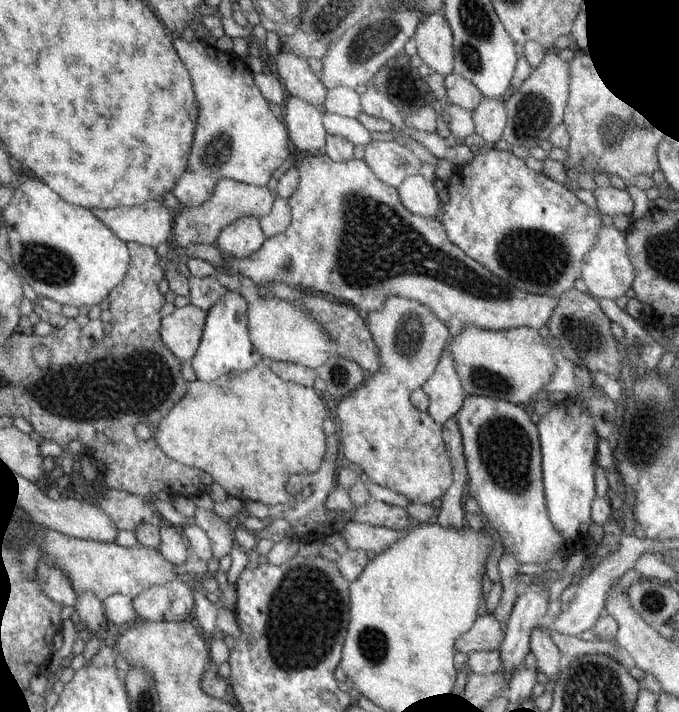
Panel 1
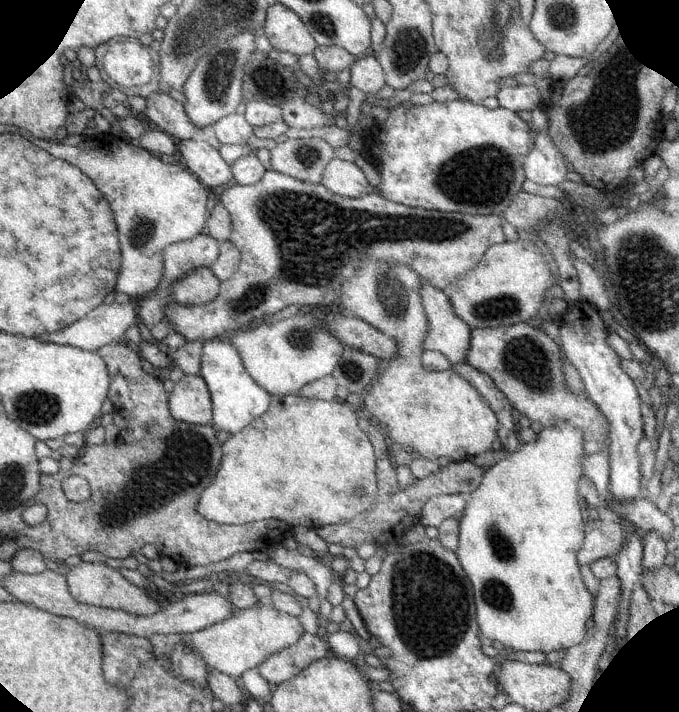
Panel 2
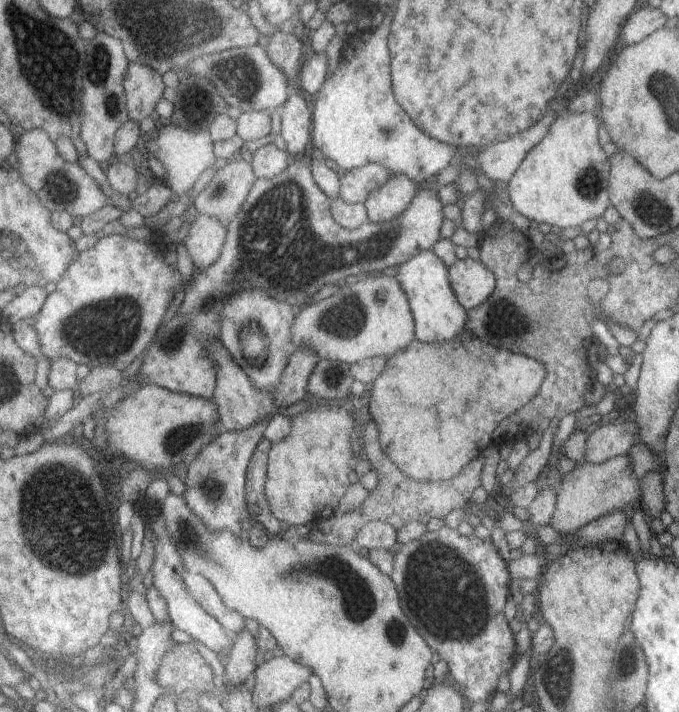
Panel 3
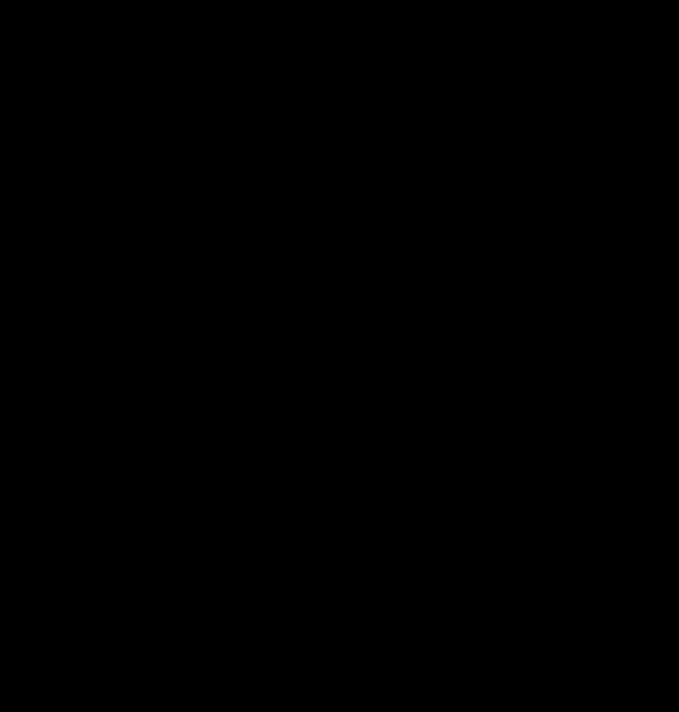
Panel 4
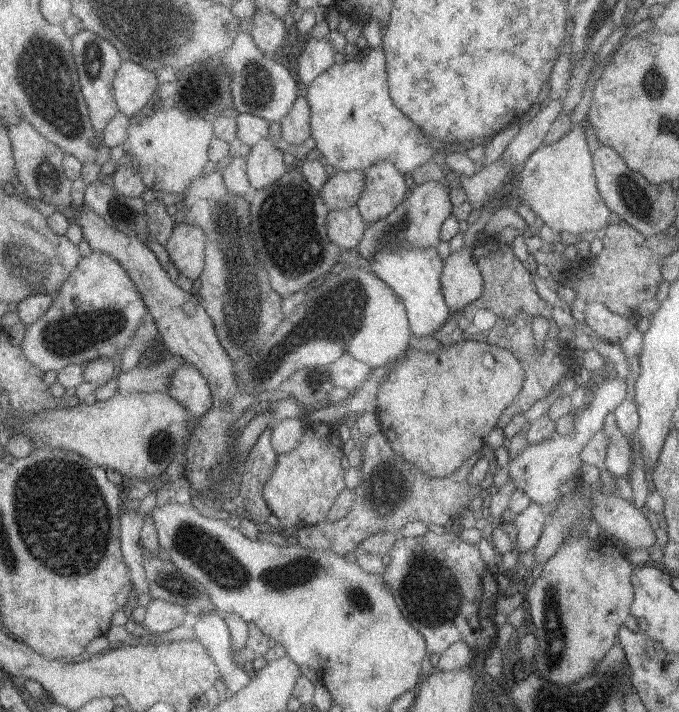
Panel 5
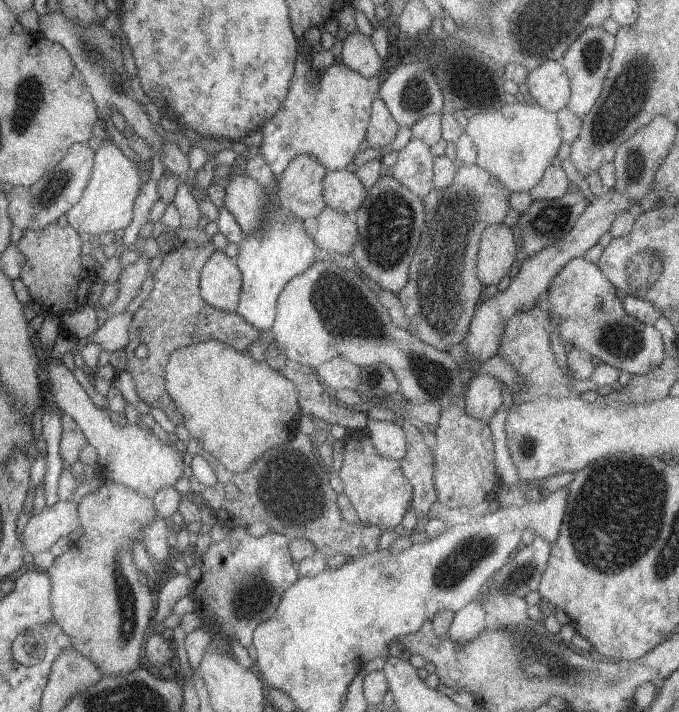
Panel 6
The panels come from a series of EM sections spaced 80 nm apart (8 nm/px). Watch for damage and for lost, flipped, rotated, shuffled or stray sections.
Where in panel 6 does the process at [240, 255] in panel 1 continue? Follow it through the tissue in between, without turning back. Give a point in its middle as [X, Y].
[299, 188]

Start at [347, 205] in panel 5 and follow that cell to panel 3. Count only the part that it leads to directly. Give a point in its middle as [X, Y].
[354, 187]

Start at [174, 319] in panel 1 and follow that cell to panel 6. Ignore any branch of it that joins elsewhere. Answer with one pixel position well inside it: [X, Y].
[220, 285]

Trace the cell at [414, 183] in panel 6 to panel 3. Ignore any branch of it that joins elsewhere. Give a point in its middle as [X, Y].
[267, 163]

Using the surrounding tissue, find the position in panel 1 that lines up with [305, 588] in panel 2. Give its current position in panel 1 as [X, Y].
[205, 548]

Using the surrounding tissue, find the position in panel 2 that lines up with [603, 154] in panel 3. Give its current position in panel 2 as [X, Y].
[10, 400]

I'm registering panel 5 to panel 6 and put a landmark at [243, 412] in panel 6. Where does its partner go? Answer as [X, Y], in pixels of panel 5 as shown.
[435, 412]

